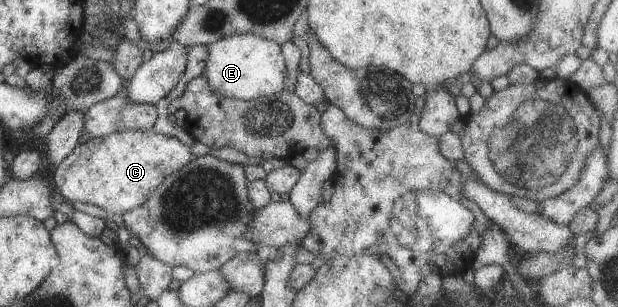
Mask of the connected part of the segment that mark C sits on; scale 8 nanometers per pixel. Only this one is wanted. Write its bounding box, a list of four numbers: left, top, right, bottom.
[53,130,194,216]

